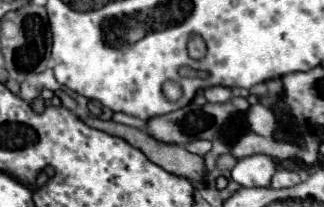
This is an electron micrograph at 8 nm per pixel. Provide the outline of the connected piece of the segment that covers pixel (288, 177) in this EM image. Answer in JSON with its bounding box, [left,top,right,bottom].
[272,169,300,189]

